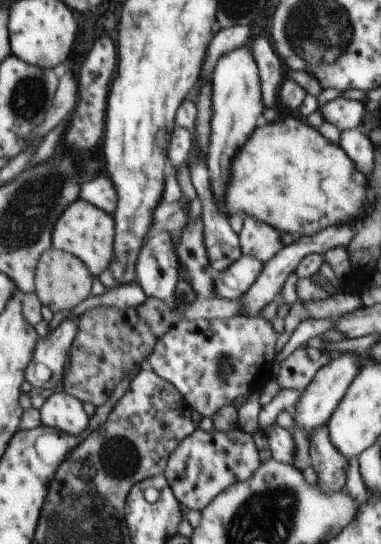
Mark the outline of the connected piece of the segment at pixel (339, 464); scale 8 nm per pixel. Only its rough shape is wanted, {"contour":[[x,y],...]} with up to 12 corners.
{"contour":[[328,424],[309,435],[311,466],[325,492],[346,487],[348,459]]}

